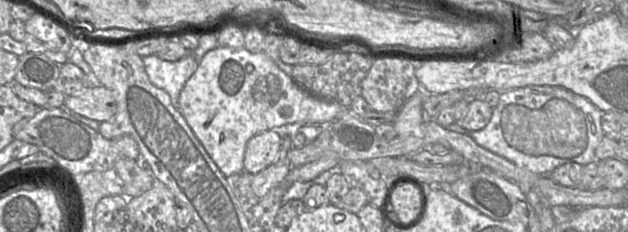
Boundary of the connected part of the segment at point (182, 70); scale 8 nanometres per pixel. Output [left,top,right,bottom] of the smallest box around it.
[142,53,198,110]

